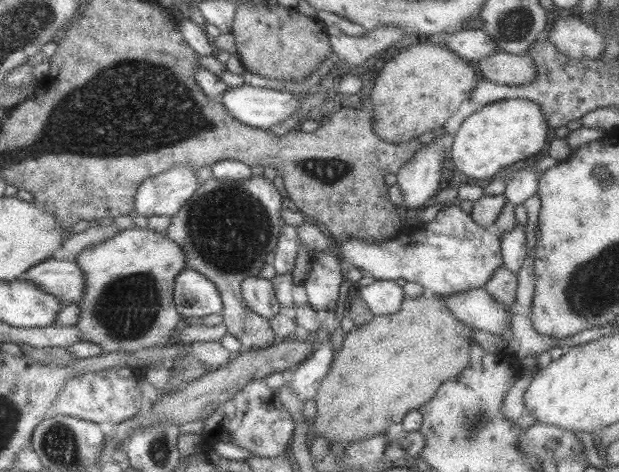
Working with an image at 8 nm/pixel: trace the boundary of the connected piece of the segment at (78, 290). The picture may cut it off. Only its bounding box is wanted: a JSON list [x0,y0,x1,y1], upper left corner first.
[27,259,87,309]

